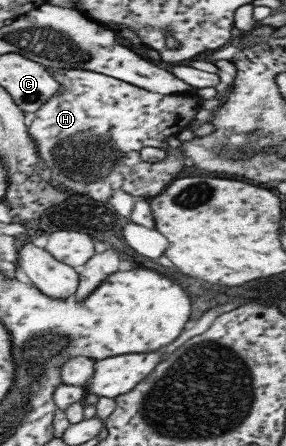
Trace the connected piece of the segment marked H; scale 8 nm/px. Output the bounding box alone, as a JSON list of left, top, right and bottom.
[27,69,200,201]

